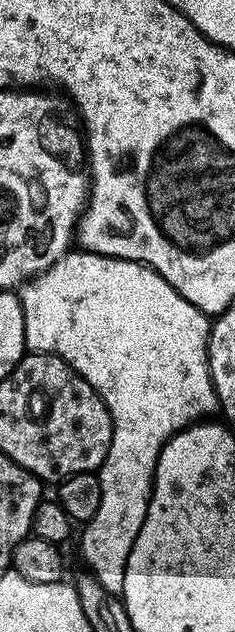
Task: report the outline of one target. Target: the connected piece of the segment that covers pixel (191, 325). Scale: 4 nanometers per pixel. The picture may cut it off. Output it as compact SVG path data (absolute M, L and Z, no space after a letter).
M84 250L66 252L47 271L20 285L19 295L25 315L26 349L63 358L101 395L113 419L111 446L99 469L103 502L99 514L84 525L81 556L100 584L120 594L131 546L135 546L143 518L147 518L153 475L163 446L177 432L212 417L209 415L219 408L209 373L210 317L191 306L154 268Z

